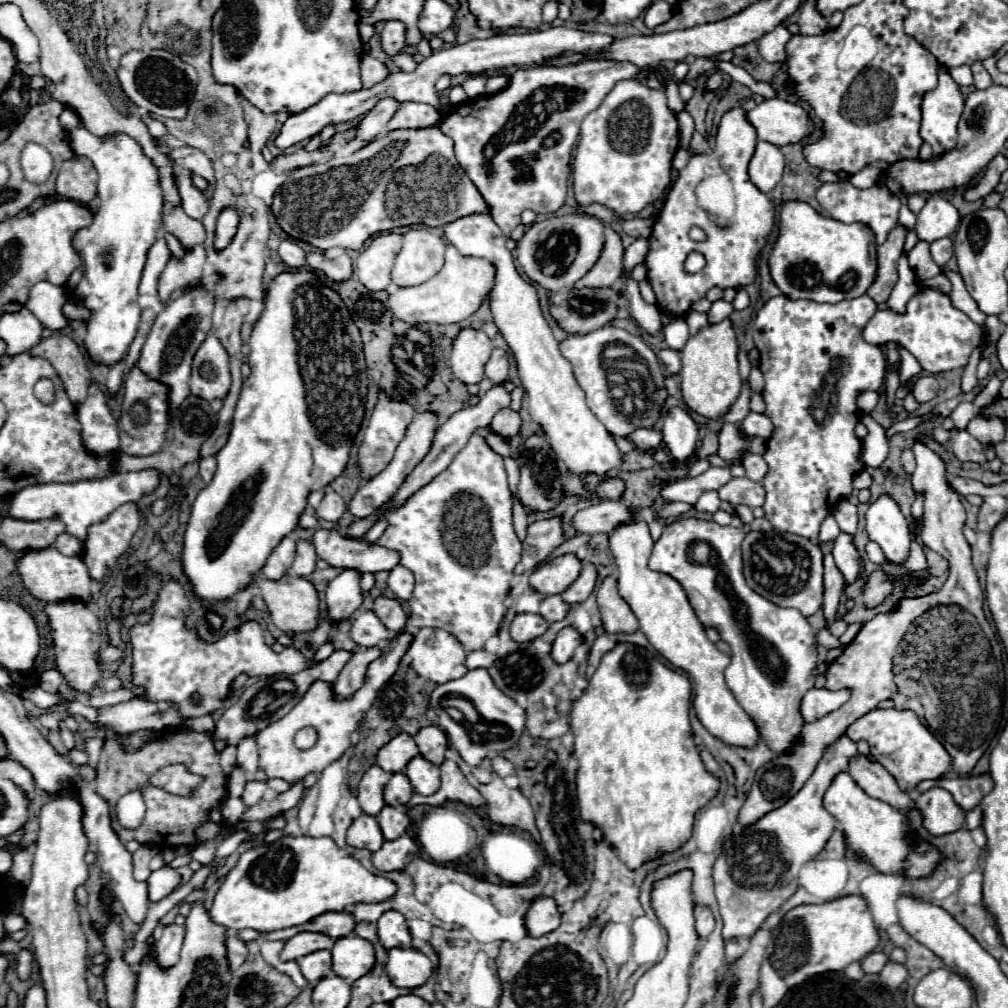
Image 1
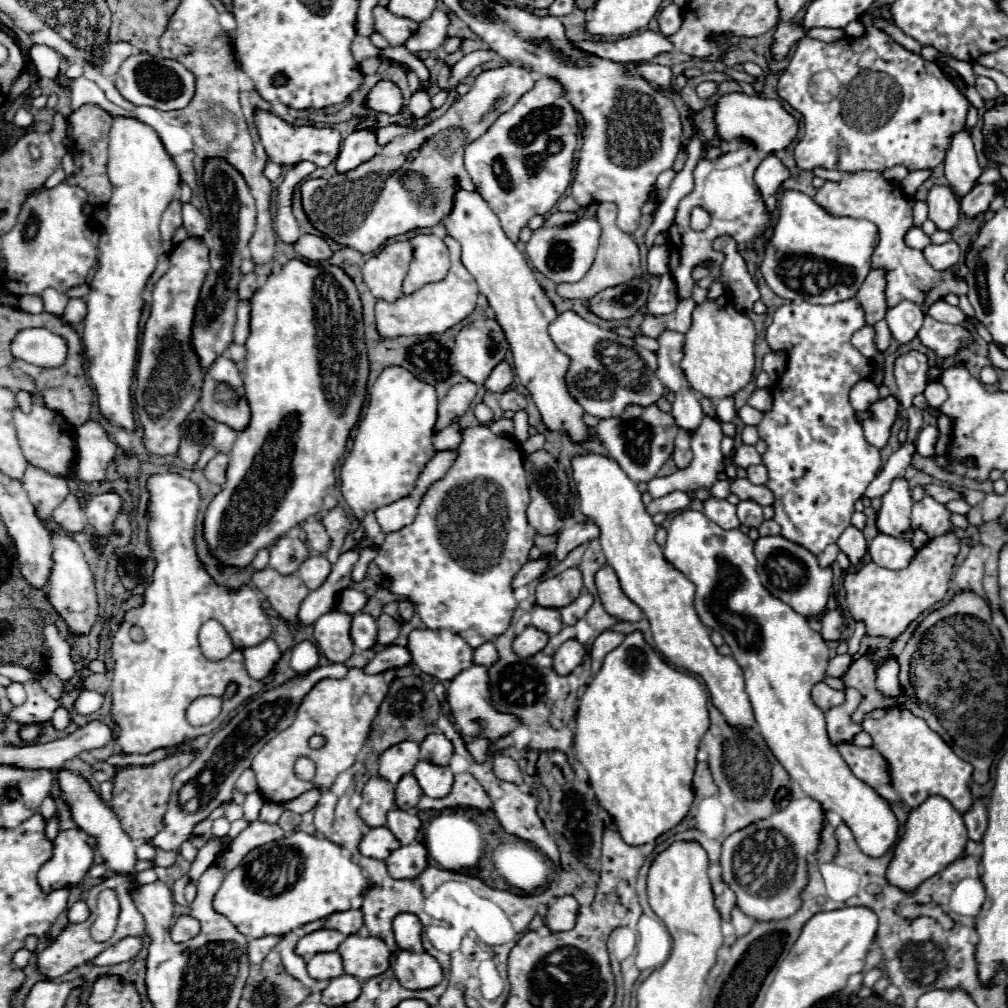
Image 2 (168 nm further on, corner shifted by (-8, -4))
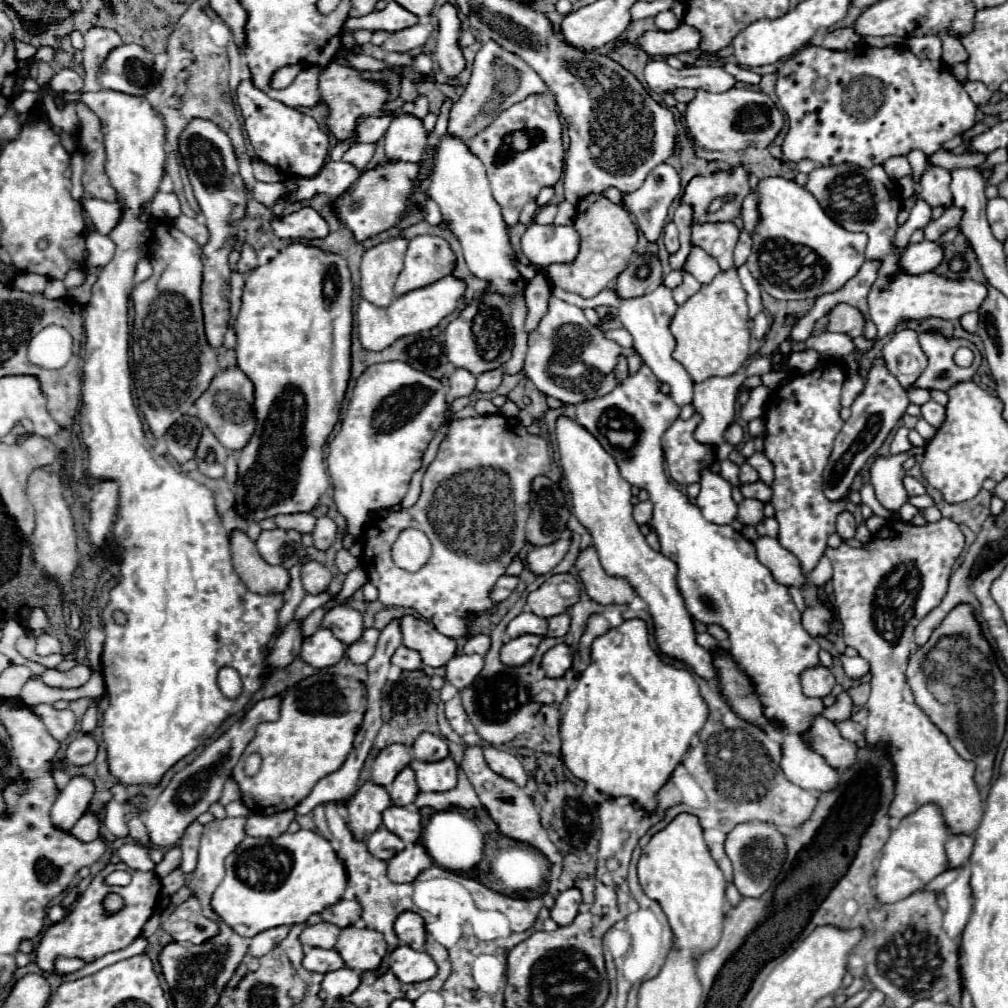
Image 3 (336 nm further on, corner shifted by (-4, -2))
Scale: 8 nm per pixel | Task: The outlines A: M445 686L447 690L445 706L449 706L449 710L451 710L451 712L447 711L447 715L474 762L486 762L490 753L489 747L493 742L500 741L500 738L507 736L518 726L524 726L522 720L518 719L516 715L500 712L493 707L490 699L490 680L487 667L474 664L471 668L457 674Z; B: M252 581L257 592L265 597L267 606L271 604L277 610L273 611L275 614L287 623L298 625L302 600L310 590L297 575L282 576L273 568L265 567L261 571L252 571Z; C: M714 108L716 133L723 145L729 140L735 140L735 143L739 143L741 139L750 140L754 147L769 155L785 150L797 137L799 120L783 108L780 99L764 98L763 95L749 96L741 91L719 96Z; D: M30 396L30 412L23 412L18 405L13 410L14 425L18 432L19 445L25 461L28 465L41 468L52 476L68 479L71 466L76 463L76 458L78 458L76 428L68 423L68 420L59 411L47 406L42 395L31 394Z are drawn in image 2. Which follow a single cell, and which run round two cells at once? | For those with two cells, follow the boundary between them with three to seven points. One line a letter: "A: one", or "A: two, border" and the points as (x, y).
A: one
B: one
C: one
D: one

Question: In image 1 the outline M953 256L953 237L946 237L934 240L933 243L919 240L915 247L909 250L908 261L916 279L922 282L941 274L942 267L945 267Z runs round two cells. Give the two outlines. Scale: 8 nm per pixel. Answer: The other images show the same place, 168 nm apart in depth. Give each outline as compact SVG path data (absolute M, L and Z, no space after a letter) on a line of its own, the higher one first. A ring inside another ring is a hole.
M953 237L941 238L930 243L930 255L937 266L945 267L949 259L954 256Z
M919 240L915 247L909 250L908 261L918 282L935 278L942 273L942 267L937 266L931 258L930 243L923 240Z

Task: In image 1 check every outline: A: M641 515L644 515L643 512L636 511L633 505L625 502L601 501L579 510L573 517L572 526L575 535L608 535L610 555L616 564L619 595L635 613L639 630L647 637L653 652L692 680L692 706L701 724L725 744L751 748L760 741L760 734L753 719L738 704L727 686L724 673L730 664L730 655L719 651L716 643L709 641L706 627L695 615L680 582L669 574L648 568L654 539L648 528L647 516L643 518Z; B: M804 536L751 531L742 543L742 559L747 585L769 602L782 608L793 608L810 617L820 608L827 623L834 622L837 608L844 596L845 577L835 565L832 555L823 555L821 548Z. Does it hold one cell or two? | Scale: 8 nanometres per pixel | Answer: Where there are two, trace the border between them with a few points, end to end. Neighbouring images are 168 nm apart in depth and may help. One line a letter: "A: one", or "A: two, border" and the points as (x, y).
A: two, border (629, 506), (630, 519), (619, 523), (607, 534)
B: two, border (824, 556), (823, 582), (822, 607)

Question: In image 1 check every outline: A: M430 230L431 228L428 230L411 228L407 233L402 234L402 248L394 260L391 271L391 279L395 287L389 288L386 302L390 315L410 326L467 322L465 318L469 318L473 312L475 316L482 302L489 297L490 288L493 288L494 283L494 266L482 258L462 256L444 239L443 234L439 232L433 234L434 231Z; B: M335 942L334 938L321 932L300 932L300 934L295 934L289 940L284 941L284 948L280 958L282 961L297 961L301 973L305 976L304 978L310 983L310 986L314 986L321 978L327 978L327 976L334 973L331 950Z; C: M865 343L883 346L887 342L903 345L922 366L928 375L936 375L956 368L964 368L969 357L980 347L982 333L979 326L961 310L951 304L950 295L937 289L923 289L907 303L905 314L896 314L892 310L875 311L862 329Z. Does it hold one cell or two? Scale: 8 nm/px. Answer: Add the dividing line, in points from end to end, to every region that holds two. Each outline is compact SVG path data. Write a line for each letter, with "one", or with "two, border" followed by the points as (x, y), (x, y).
A: two, border (448, 243), (445, 247), (440, 269), (434, 275), (420, 284), (395, 287)
B: two, border (330, 951), (325, 948), (317, 949), (301, 955), (295, 960)
C: one

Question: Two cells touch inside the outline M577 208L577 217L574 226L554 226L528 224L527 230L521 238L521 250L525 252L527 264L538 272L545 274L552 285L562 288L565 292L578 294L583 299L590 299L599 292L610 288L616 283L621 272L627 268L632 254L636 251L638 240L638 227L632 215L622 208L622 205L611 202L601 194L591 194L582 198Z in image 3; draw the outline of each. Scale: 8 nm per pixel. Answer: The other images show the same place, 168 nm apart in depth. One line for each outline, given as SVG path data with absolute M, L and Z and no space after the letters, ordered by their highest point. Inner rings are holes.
M591 194L582 198L577 208L574 227L579 234L579 252L572 262L532 268L545 274L552 285L565 292L578 294L583 299L590 299L599 292L616 283L621 272L627 268L632 254L636 251L638 227L632 215L622 205L611 202L601 194Z
M536 223L528 224L524 230L527 230L521 238L521 250L525 252L527 264L536 266L549 266L558 263L572 262L579 252L580 239L575 227L539 225Z

